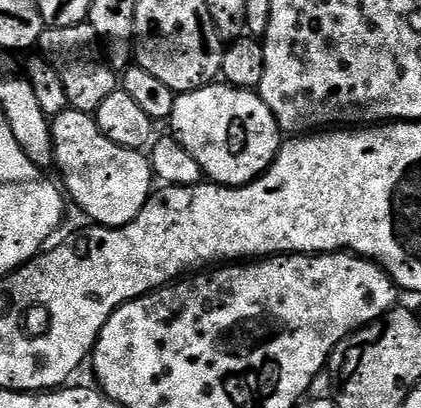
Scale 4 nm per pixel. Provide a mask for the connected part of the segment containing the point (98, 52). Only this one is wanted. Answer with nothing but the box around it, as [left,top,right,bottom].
[37,22,117,112]

